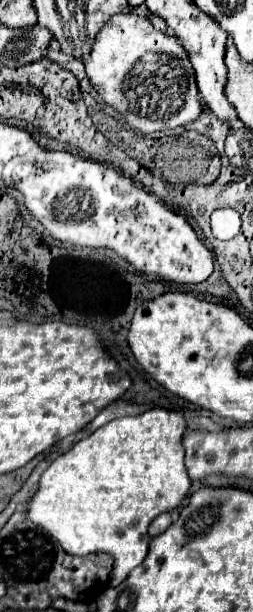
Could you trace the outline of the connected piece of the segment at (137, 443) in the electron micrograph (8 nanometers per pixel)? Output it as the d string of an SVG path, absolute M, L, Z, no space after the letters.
M160 407L148 409L136 417L120 417L96 429L86 439L78 441L68 453L54 459L54 463L40 477L38 491L26 501L26 517L46 529L70 555L88 555L106 551L114 557L110 585L120 585L148 553L148 525L162 513L180 507L192 493L192 479L184 467L184 449L180 439L186 423L180 413Z

